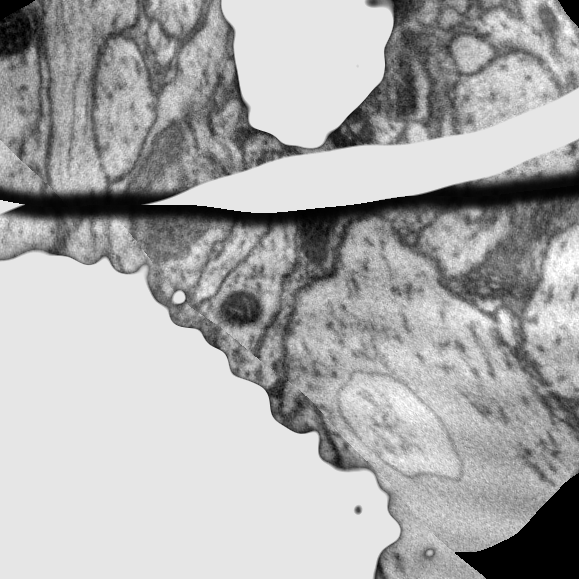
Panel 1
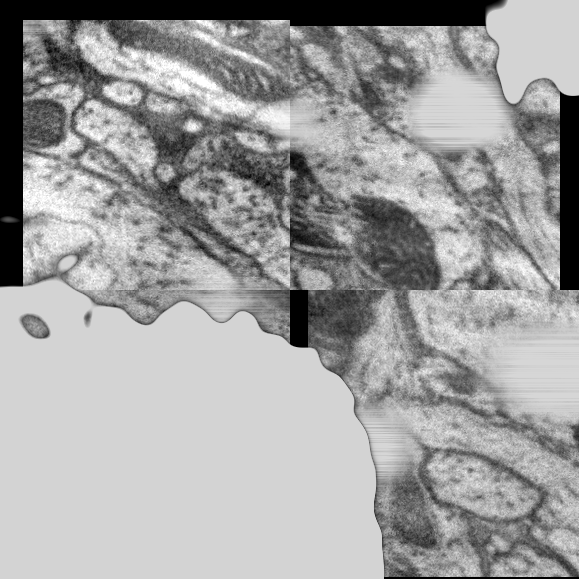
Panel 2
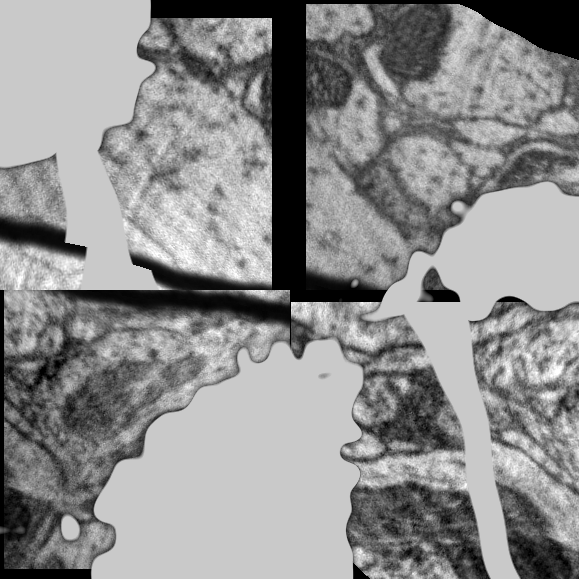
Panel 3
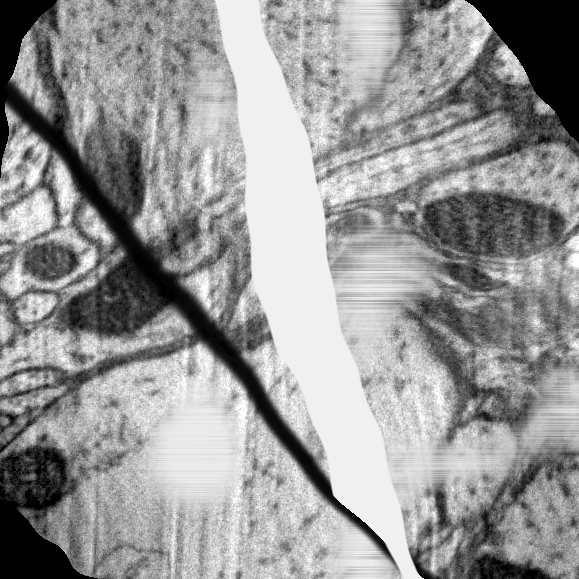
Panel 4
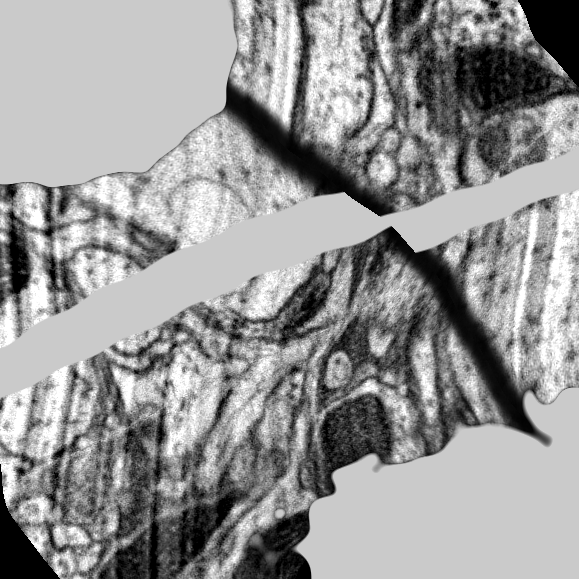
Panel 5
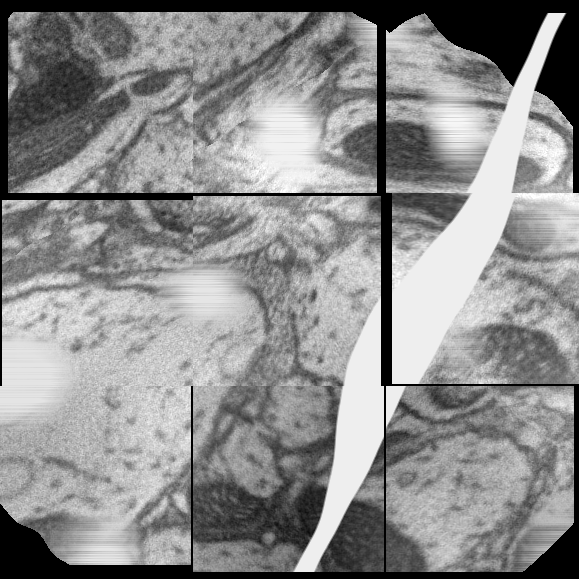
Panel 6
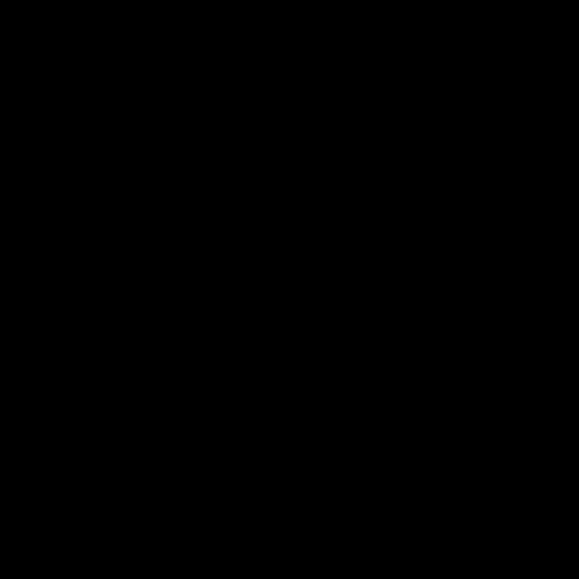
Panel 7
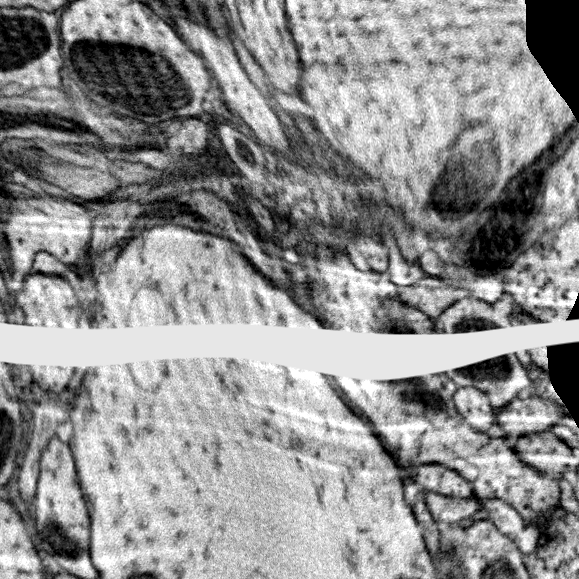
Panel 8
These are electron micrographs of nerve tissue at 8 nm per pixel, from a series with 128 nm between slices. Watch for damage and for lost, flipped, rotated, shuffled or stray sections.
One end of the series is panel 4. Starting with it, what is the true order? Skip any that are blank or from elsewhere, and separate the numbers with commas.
4, 8, 5, 6, 3, 2, 1

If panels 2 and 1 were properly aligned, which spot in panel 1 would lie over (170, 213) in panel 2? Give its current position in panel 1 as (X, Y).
(269, 357)

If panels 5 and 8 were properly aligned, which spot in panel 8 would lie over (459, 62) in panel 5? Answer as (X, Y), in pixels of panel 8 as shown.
(490, 271)

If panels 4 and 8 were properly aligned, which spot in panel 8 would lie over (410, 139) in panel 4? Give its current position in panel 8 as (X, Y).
(238, 59)

